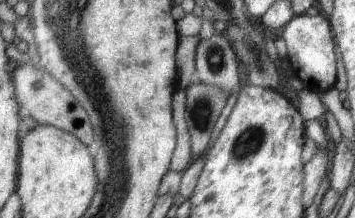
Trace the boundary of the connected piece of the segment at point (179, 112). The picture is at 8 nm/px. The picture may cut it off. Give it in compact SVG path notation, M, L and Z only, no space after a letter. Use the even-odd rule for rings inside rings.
M180 88L174 95L174 122L177 145L170 163L170 170L184 172L194 161L191 155L191 136L186 120L187 89Z

